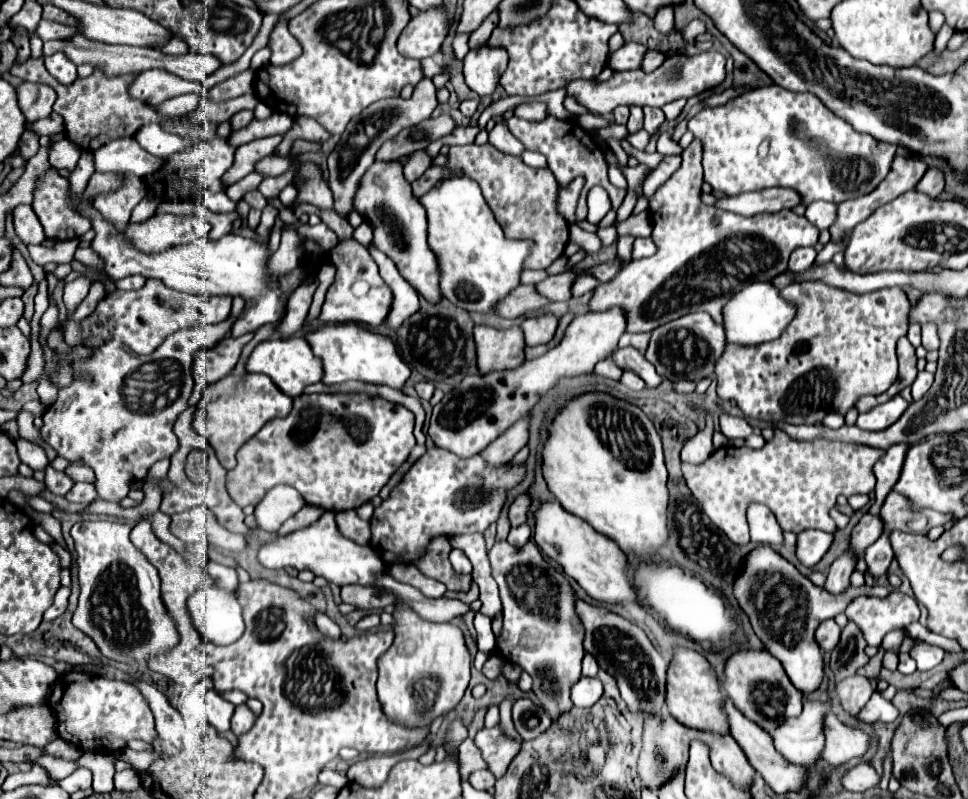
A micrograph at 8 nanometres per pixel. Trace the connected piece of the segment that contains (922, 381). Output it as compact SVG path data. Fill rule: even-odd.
M918 372L918 376L916 376L916 380L914 380L914 384L912 384L912 398L914 400L920 400L926 392L928 392L928 388L930 388L930 384L934 382L934 374L930 374L930 372Z

